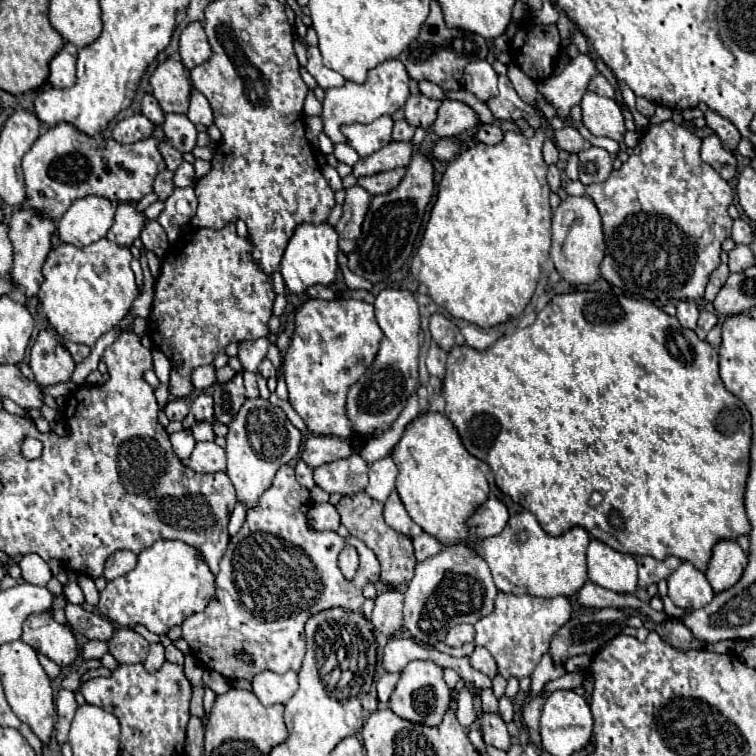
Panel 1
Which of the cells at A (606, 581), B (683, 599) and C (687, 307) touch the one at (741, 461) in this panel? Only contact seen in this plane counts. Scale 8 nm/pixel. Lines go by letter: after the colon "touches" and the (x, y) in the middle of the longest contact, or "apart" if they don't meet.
A: touches (628, 553)
B: touches (694, 566)
C: touches (683, 326)

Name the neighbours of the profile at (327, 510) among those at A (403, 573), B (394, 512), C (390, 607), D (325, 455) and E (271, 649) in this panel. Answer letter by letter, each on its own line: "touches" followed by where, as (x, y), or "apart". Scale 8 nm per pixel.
A: touches (337, 514)
B: apart
C: apart
D: apart
E: touches (314, 528)

